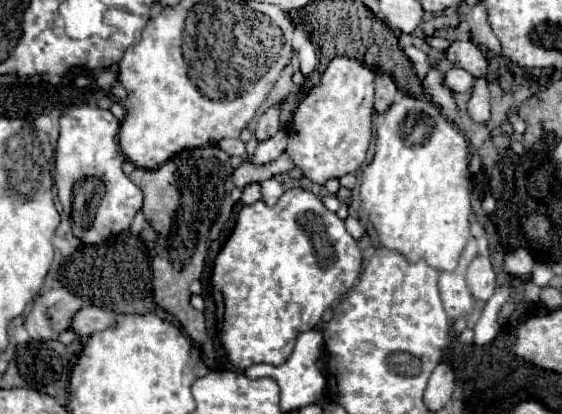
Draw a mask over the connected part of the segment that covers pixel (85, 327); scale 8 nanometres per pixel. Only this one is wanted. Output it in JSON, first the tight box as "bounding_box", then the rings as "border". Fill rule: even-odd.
{"bounding_box":[73,305,117,339],"border":[[[89,305],[81,309],[73,319],[73,331],[81,335],[83,339],[93,335],[95,331],[103,331],[107,327],[113,327],[117,323],[117,315],[111,311],[103,311],[103,307]]]}

